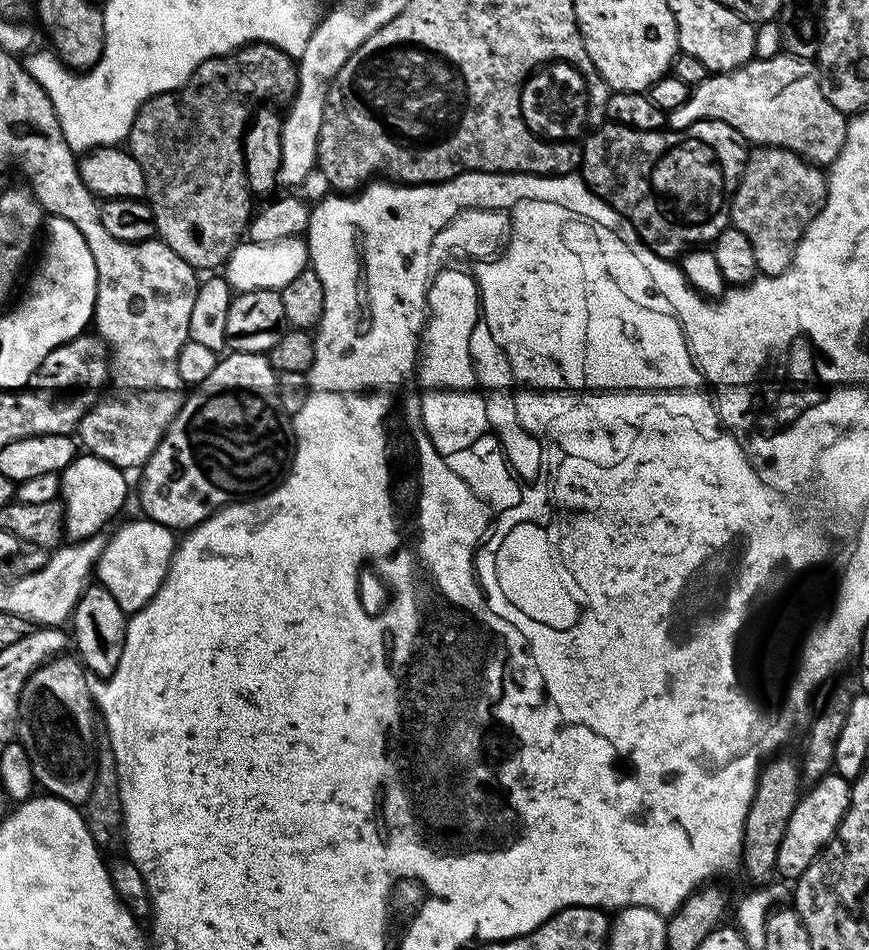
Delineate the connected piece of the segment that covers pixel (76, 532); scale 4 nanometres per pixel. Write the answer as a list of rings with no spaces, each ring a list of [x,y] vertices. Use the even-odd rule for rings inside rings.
[[[91,454],[77,455],[64,471],[59,473],[59,499],[64,506],[64,535],[69,541],[88,540],[91,536],[103,533],[108,520],[120,512],[124,499],[128,496],[128,480],[125,469],[116,468],[110,462]]]

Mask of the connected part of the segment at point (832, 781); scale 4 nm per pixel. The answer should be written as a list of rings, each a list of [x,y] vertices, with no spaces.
[[[825,778],[811,785],[801,795],[799,802],[792,808],[786,834],[782,834],[782,842],[778,846],[776,870],[779,879],[789,882],[799,880],[802,874],[806,874],[808,867],[820,857],[820,853],[828,847],[848,809],[849,791],[849,781],[843,778]]]

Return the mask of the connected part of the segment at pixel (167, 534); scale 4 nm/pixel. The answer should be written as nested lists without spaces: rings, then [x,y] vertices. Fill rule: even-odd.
[[[147,518],[124,524],[111,537],[107,537],[100,559],[94,565],[94,576],[99,587],[114,594],[114,602],[126,614],[142,610],[158,594],[168,573],[172,556],[176,552],[178,536],[173,529]]]

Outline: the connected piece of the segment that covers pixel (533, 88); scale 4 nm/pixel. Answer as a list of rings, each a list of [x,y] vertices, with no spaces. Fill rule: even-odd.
[[[559,62],[533,72],[520,88],[520,113],[526,126],[540,139],[549,142],[575,141],[575,136],[579,137],[585,131],[584,123],[590,115],[588,91],[582,74],[574,66]]]

